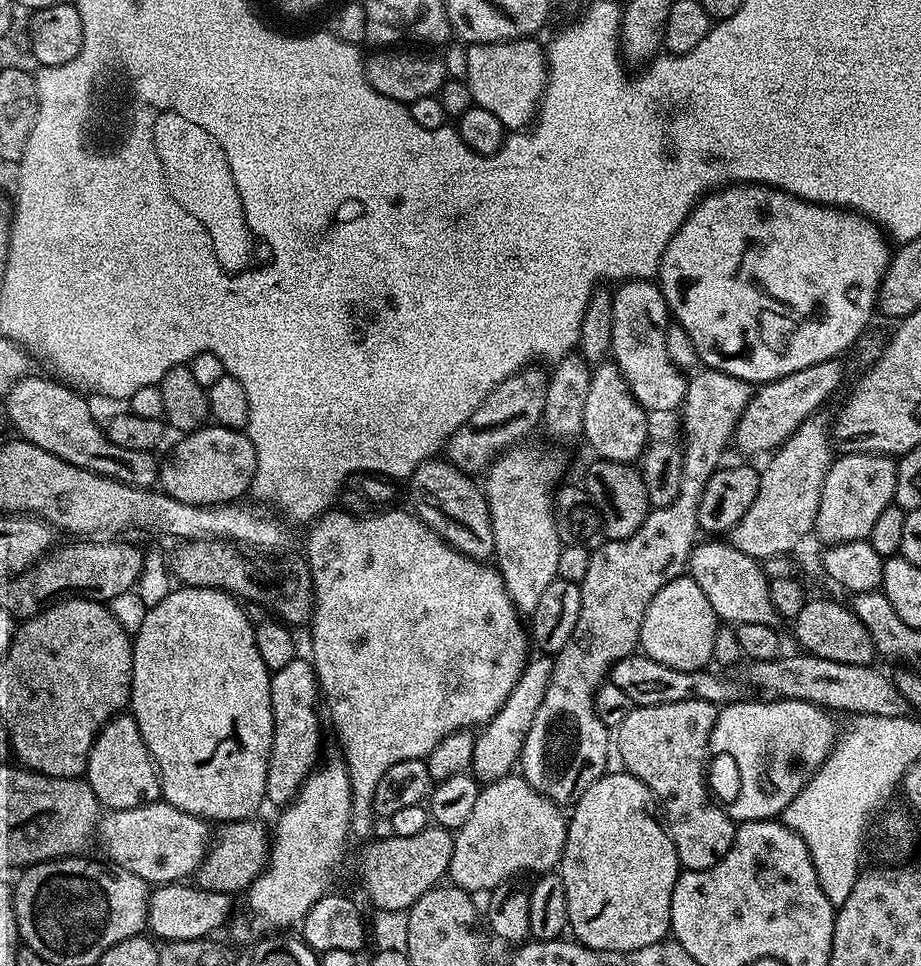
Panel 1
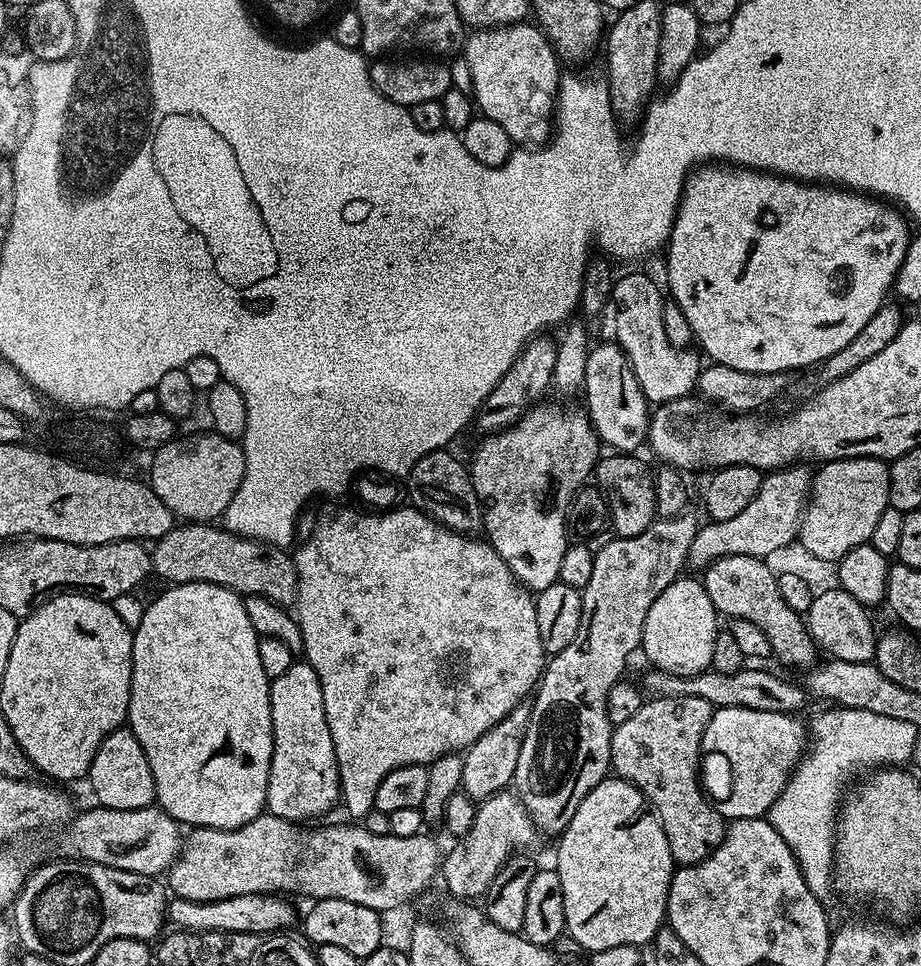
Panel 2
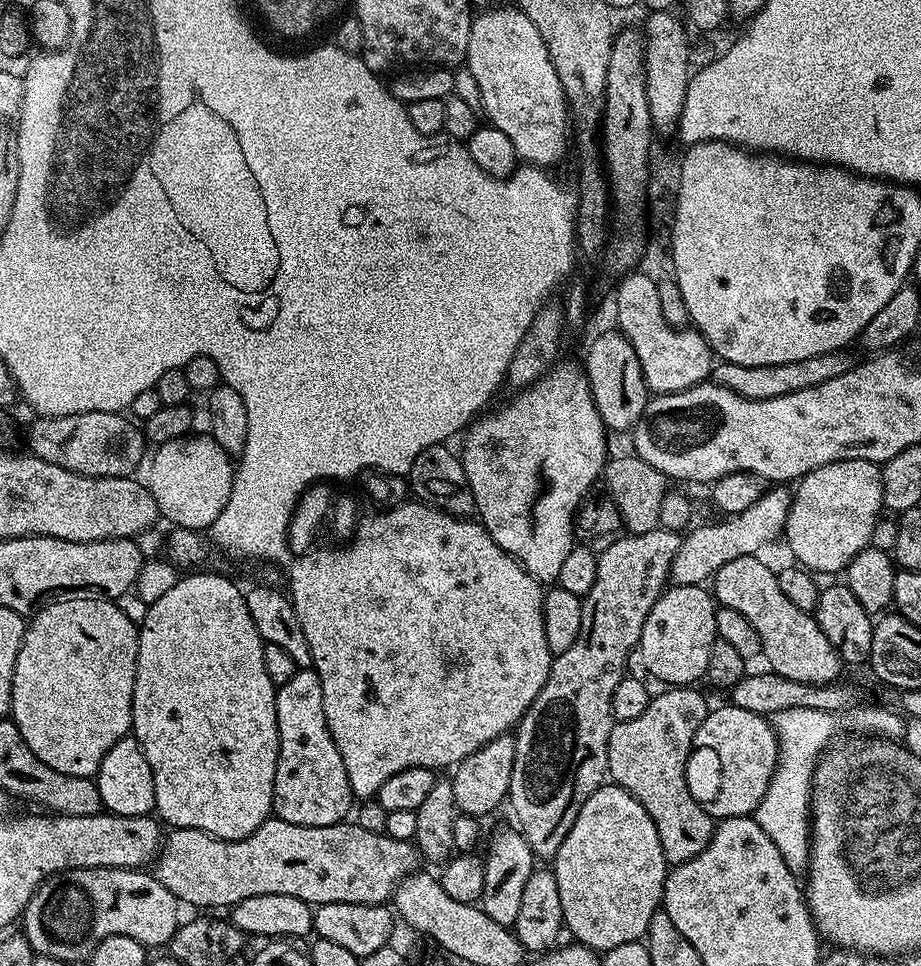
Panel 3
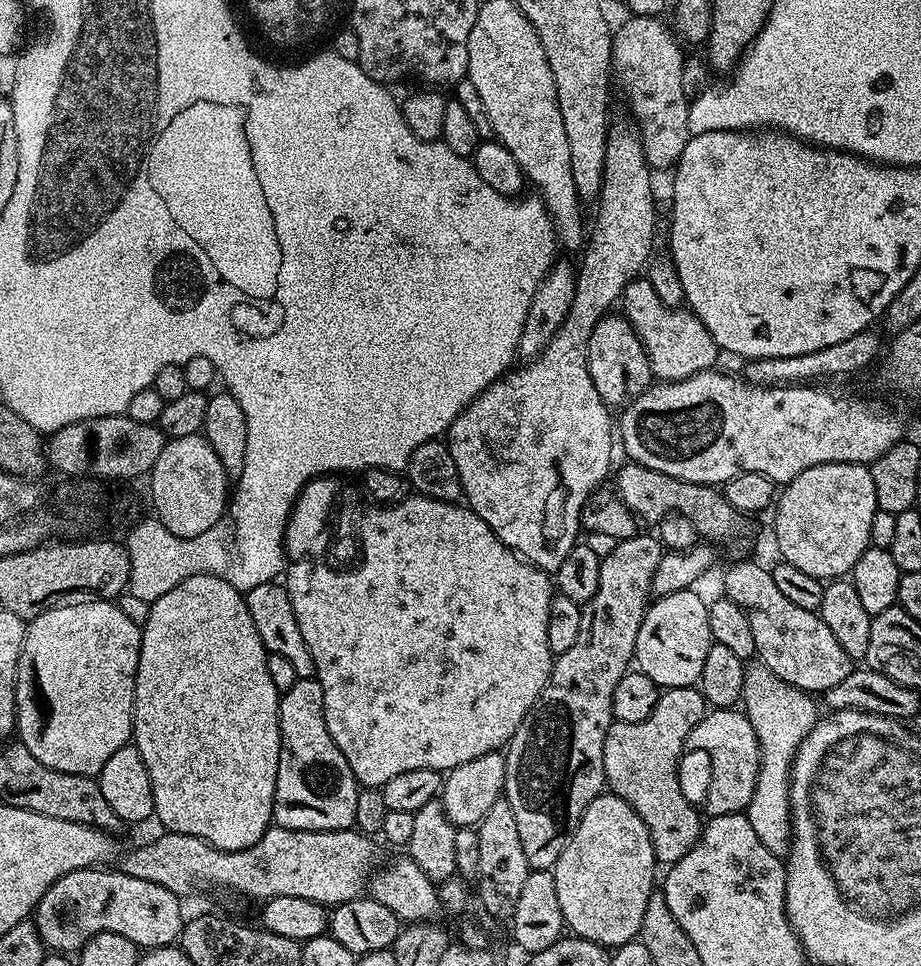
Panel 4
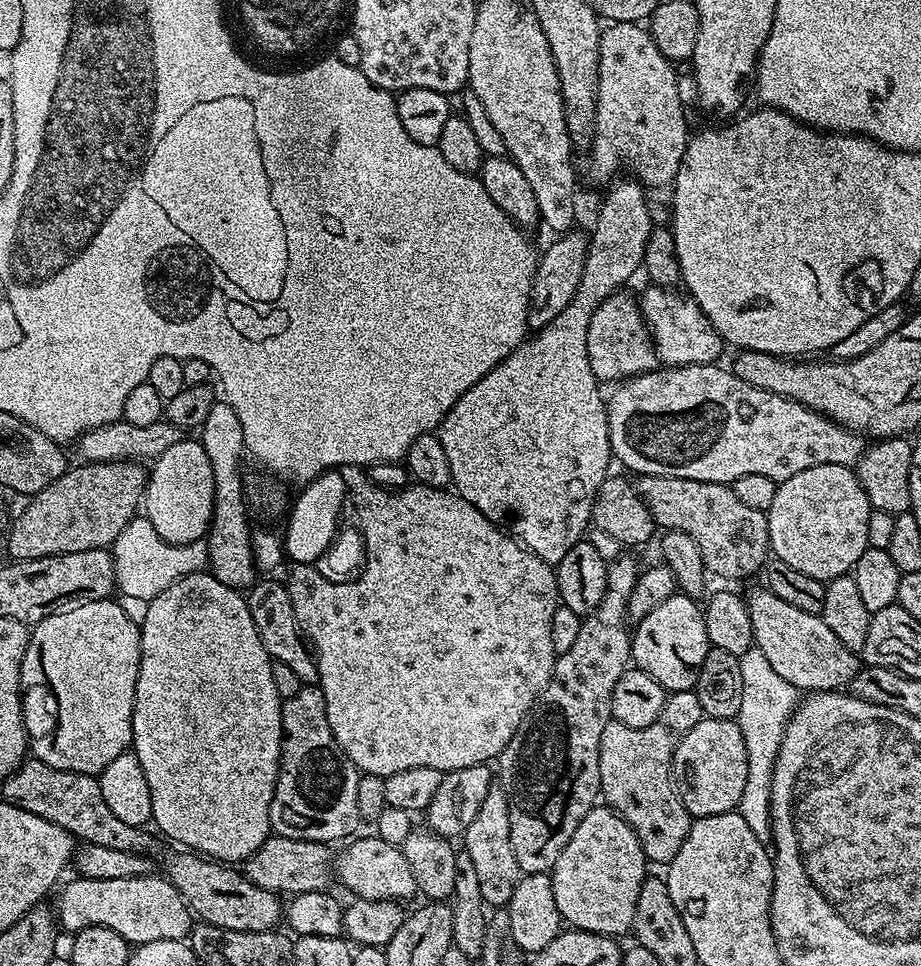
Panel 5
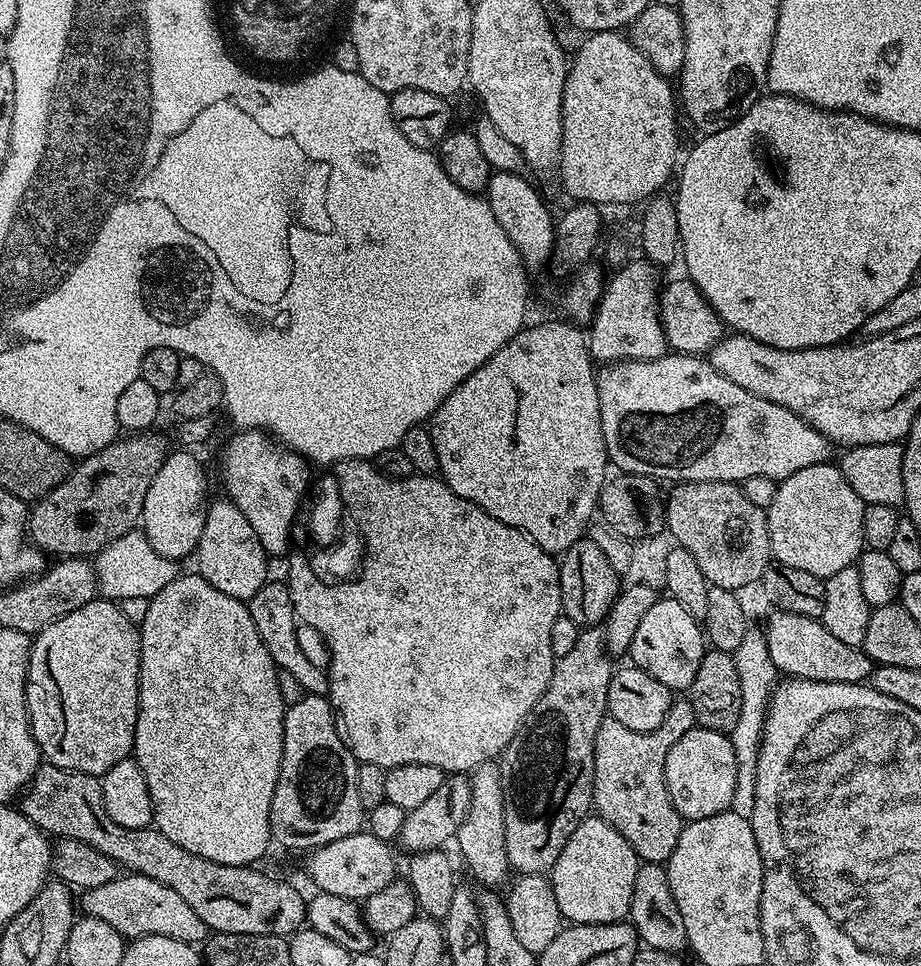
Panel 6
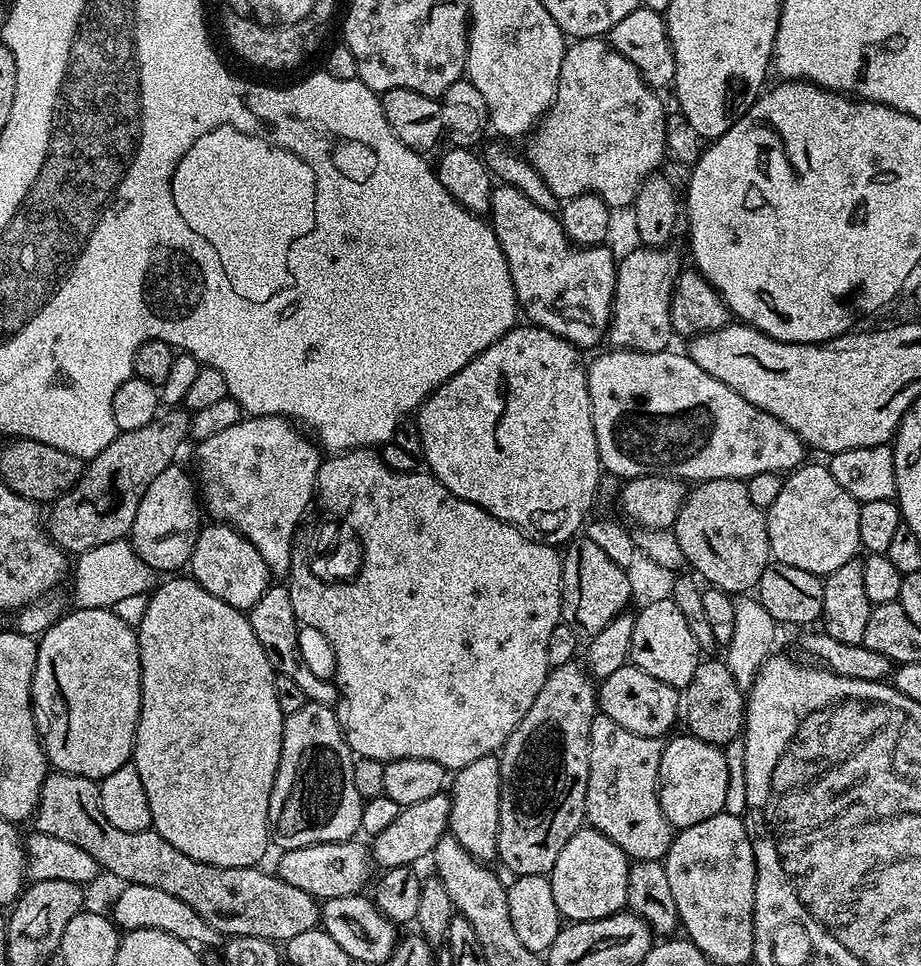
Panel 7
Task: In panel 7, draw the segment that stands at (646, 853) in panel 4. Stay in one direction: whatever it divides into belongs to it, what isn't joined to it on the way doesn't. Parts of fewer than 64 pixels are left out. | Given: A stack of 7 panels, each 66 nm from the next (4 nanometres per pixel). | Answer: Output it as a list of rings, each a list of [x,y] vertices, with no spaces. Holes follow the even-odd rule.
[[[581,826],[562,846],[562,854],[558,854],[558,862],[554,862],[550,879],[554,890],[554,902],[558,902],[558,910],[565,921],[575,922],[577,920],[597,920],[613,916],[615,912],[621,911],[628,903],[628,870],[630,861],[625,852],[606,834],[602,834],[591,826]]]

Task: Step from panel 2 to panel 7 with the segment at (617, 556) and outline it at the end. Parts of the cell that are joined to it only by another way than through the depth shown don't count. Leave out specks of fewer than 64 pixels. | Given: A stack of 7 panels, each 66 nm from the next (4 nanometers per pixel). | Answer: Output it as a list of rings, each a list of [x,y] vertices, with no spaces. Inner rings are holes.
[[[571,660],[549,671],[542,690],[538,690],[538,698],[534,698],[534,706],[530,706],[530,710],[526,710],[526,718],[522,718],[522,722],[518,722],[514,734],[510,734],[510,738],[500,749],[498,753],[500,758],[500,817],[498,818],[498,850],[496,854],[499,863],[504,863],[512,871],[513,877],[548,876],[554,862],[558,862],[558,854],[562,854],[562,846],[566,846],[566,842],[570,842],[570,838],[585,823],[586,782],[590,778],[590,722],[594,722],[597,715],[597,685],[586,675],[583,663]]]

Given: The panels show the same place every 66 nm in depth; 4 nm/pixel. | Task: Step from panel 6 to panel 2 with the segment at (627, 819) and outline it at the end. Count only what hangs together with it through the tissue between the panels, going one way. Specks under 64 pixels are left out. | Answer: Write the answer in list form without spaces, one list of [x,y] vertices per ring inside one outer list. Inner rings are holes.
[[[648,698],[638,714],[612,729],[611,771],[619,779],[633,784],[644,795],[668,835],[673,861],[680,866],[702,862],[724,840],[726,821],[723,814],[712,805],[712,801],[706,798],[699,777],[702,759],[700,747],[713,711],[712,704],[706,702],[706,698]]]

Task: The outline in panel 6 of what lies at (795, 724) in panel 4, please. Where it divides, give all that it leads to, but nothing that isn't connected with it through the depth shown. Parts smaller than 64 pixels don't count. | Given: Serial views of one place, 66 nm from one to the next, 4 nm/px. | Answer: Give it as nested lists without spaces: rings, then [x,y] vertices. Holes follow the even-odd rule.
[[[749,627],[746,638],[742,638],[742,646],[738,646],[738,650],[734,653],[734,666],[738,670],[738,682],[742,686],[742,710],[738,714],[738,722],[730,733],[734,758],[738,762],[738,782],[734,786],[731,811],[751,817],[754,810],[756,763],[760,753],[760,739],[764,737],[764,718],[768,714],[768,702],[772,699],[772,690],[778,683],[777,670],[772,665],[766,638],[759,627]]]

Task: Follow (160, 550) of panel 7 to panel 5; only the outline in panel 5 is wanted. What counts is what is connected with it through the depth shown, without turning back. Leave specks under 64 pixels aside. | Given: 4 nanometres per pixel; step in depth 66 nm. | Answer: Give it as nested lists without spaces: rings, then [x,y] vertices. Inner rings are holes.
[[[187,438],[177,442],[151,461],[142,512],[160,538],[170,544],[188,544],[195,540],[204,540],[212,524],[213,510],[214,470],[199,439]]]

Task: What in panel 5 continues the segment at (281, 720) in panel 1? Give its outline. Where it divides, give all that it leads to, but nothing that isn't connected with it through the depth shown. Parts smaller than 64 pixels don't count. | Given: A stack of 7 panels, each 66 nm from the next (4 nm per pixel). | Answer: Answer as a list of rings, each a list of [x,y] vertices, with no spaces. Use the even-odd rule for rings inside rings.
[[[302,686],[298,694],[294,694],[294,698],[283,701],[282,730],[284,744],[280,748],[280,777],[276,780],[268,815],[271,831],[277,836],[313,840],[319,844],[328,844],[333,842],[332,840],[347,841],[353,835],[351,832],[362,824],[358,812],[358,784],[361,773],[340,749],[330,730],[330,722],[326,718],[326,702],[318,686]]]

